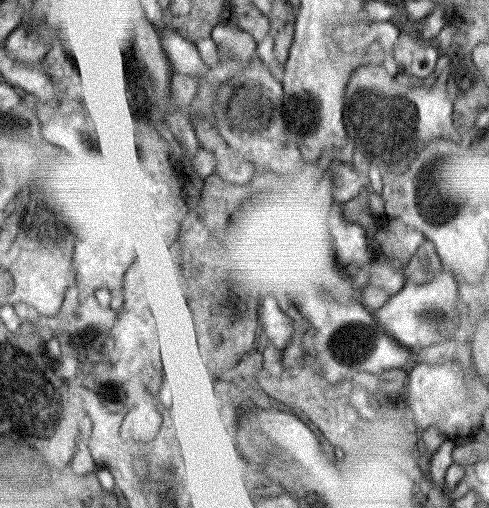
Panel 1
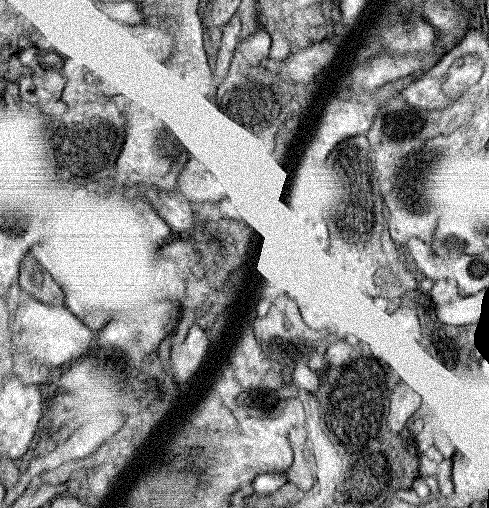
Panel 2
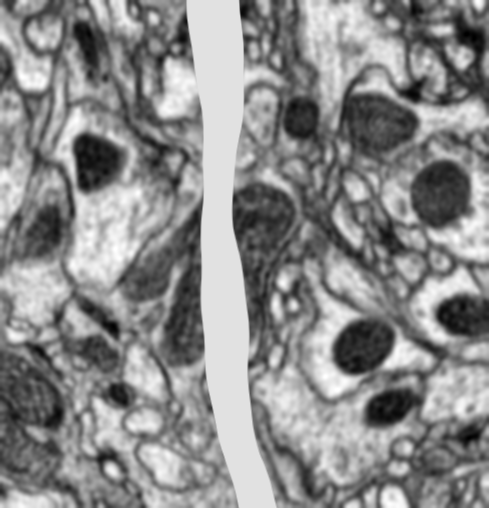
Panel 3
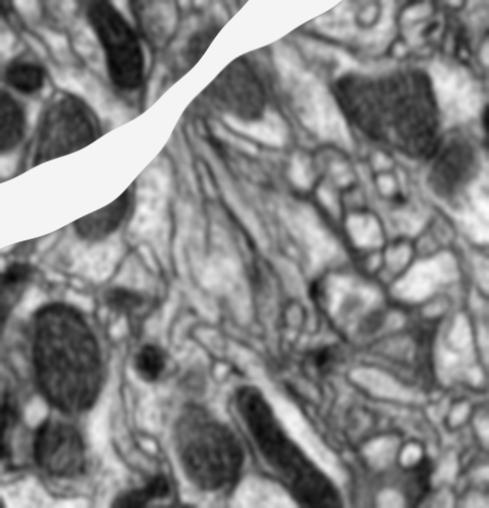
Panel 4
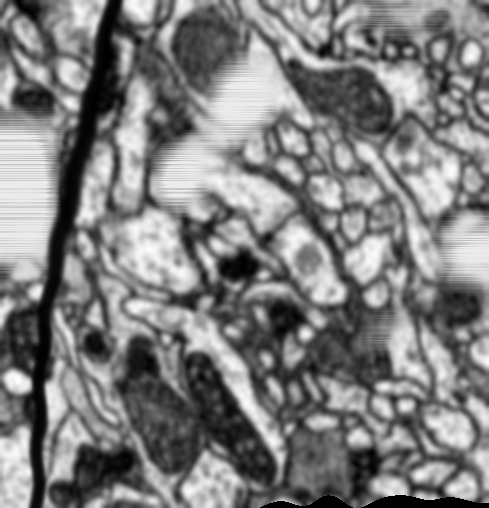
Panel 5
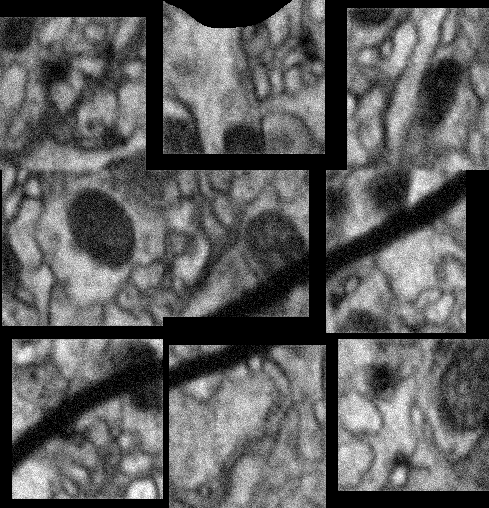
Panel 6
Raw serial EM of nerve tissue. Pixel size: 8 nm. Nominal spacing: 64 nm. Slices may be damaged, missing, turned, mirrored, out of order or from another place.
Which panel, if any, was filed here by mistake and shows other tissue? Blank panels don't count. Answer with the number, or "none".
none

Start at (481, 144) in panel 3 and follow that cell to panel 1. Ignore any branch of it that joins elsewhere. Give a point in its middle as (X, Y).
(483, 144)

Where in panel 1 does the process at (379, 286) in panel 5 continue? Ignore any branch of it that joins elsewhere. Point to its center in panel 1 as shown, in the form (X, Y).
(441, 353)

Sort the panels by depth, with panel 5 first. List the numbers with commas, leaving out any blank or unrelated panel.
5, 4, 2, 1, 6, 3

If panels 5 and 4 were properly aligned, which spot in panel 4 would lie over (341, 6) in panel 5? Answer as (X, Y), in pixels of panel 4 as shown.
(402, 10)

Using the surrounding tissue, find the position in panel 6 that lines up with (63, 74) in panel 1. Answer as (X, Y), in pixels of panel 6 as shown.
(461, 119)

